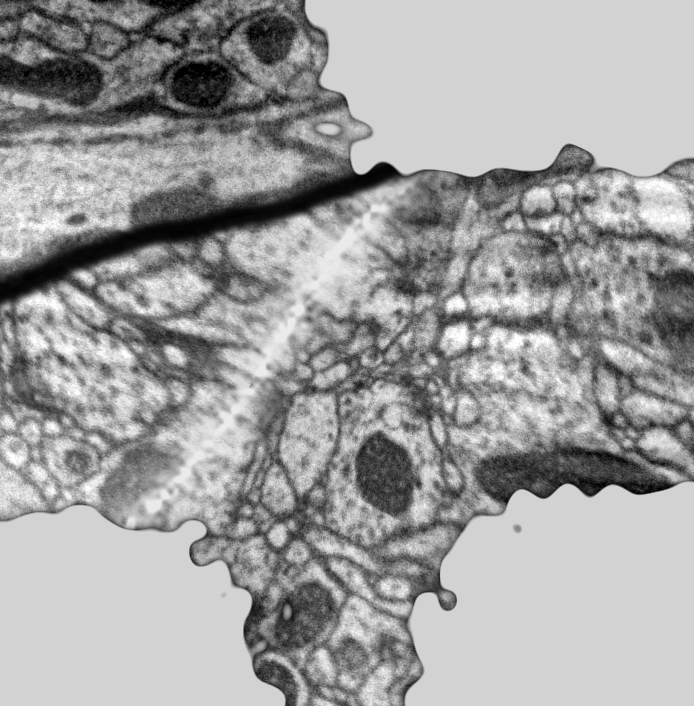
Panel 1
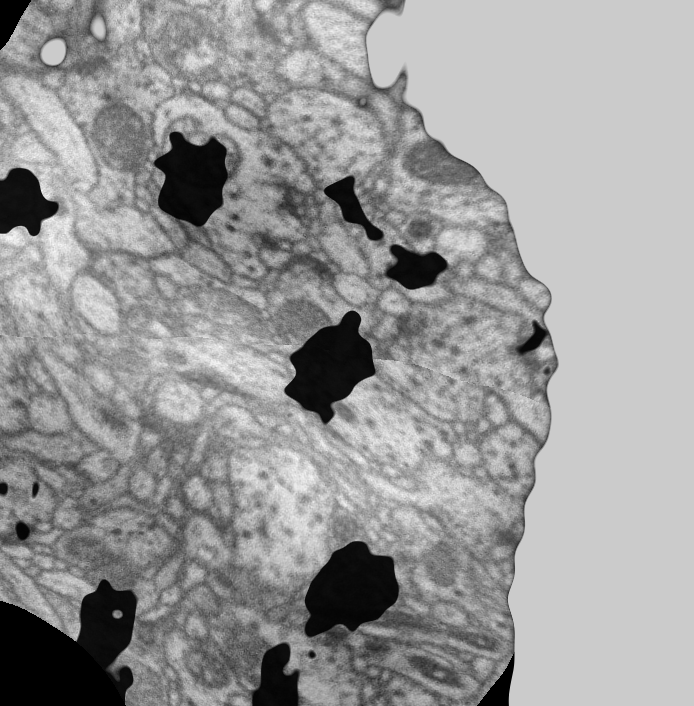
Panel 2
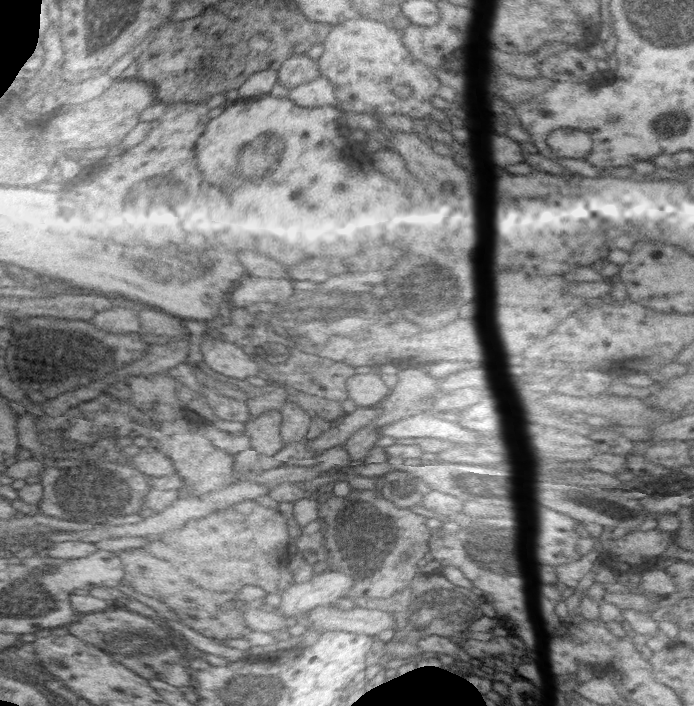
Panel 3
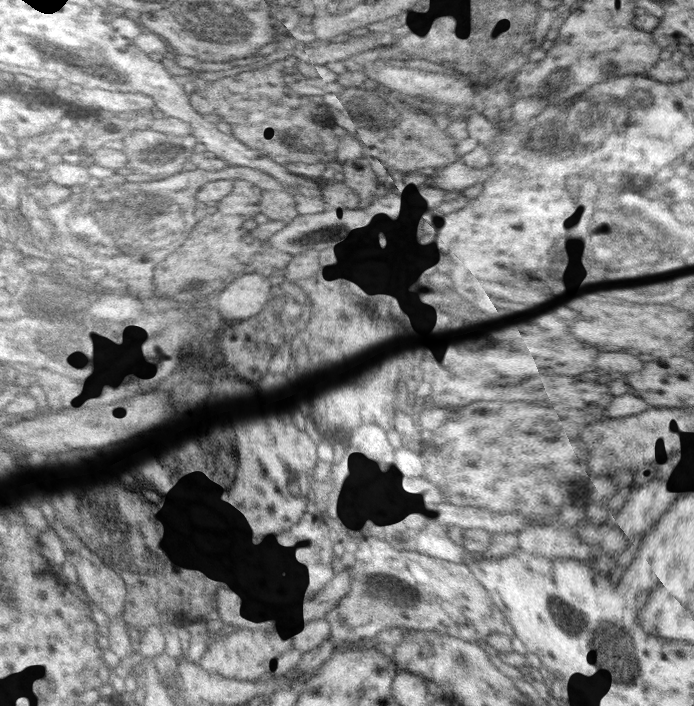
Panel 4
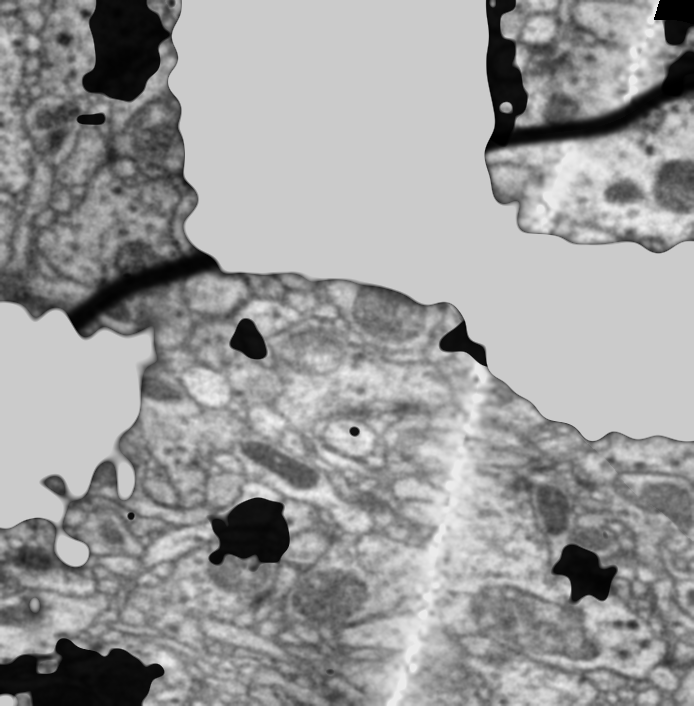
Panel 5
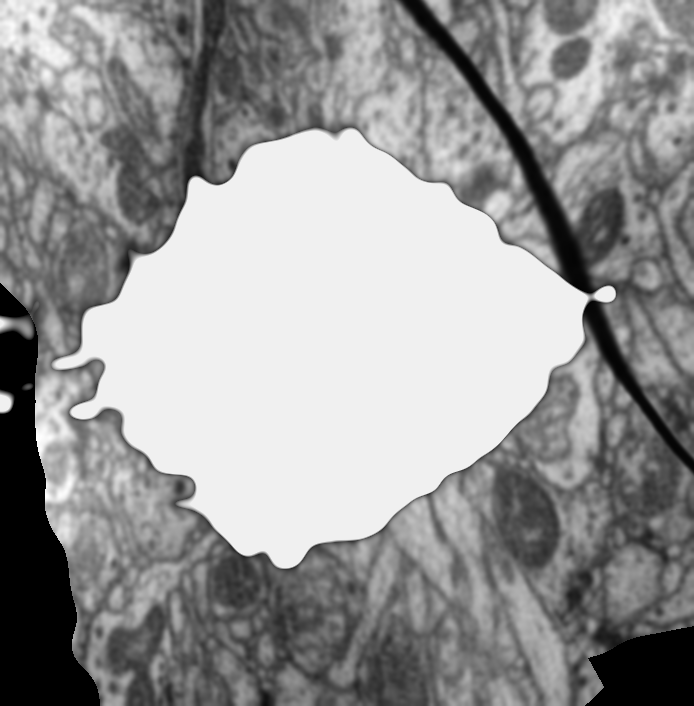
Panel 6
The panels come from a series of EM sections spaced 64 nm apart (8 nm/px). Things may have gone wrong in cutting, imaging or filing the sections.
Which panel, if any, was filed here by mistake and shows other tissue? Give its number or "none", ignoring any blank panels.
1

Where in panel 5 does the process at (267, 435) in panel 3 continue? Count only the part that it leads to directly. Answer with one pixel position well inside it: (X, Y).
(222, 489)

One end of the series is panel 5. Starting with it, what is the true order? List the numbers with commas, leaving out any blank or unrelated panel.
5, 4, 2, 6, 3

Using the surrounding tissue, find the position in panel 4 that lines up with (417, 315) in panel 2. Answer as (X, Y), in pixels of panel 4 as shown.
(434, 468)

